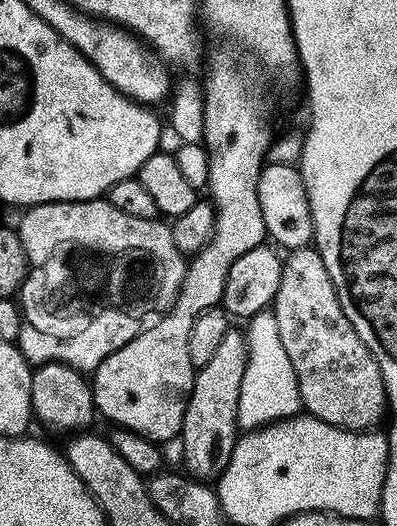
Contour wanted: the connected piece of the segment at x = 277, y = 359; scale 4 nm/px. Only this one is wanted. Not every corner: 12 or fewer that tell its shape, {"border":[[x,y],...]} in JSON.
{"border":[[271,310],[240,390],[241,428],[301,414],[298,377]]}

